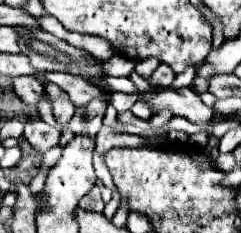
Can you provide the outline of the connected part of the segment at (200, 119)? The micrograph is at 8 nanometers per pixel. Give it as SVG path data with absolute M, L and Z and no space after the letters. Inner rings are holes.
M156 87L160 93L144 93L142 99L150 105L150 109L162 111L162 109L172 109L174 115L180 115L188 119L190 123L208 127L214 121L214 111L212 107L206 107L198 95L194 95L192 89L168 89L168 87Z

